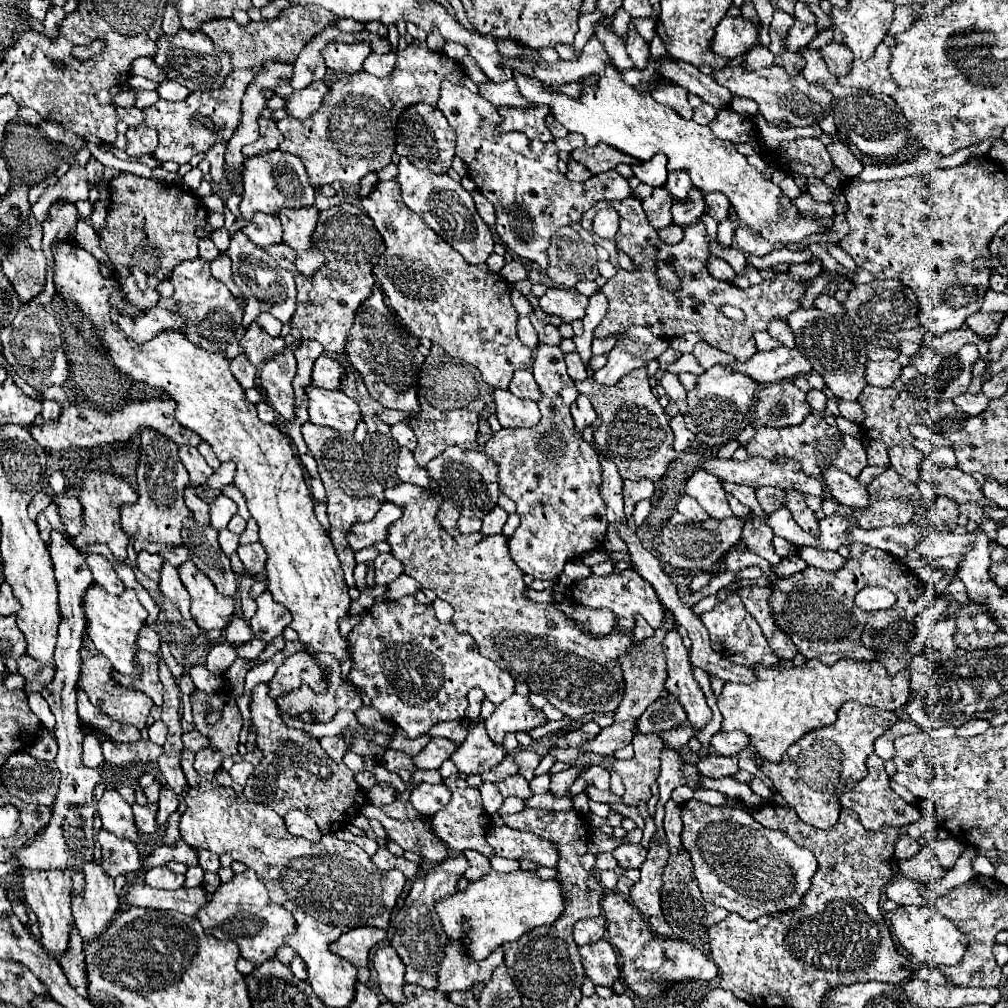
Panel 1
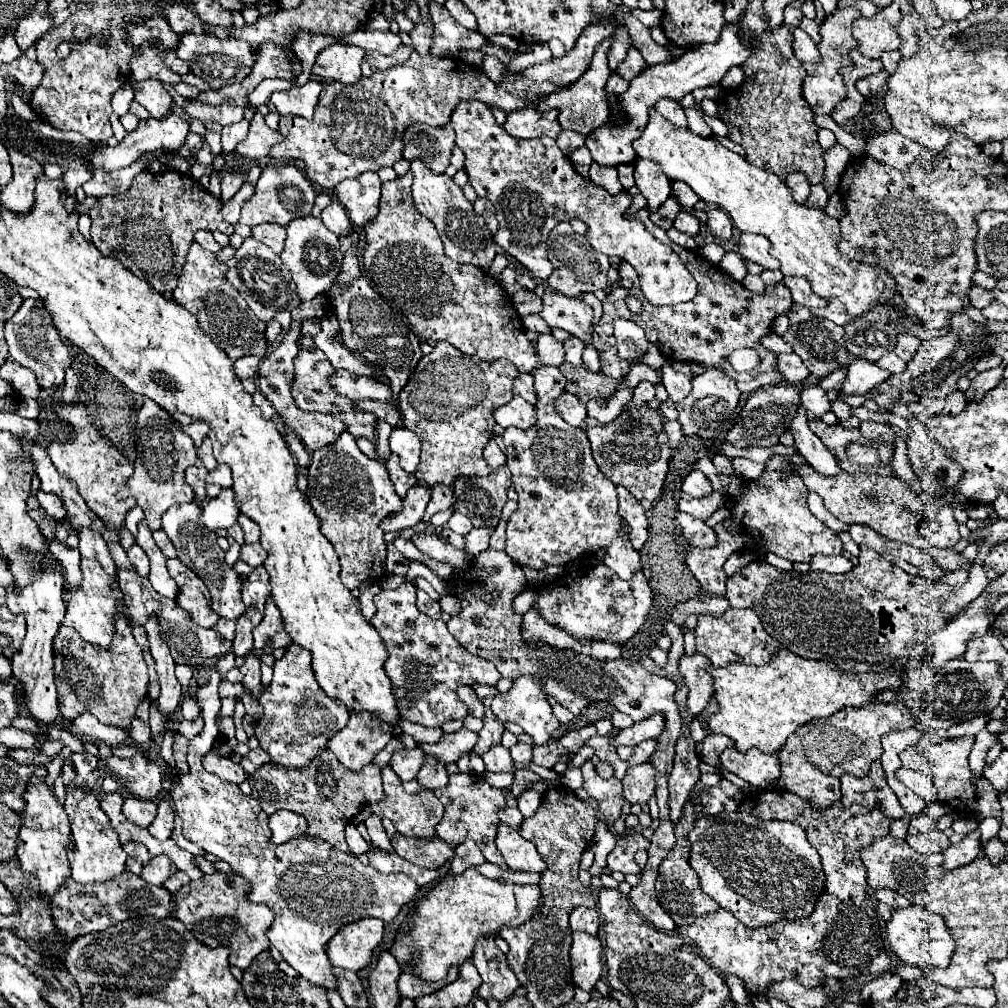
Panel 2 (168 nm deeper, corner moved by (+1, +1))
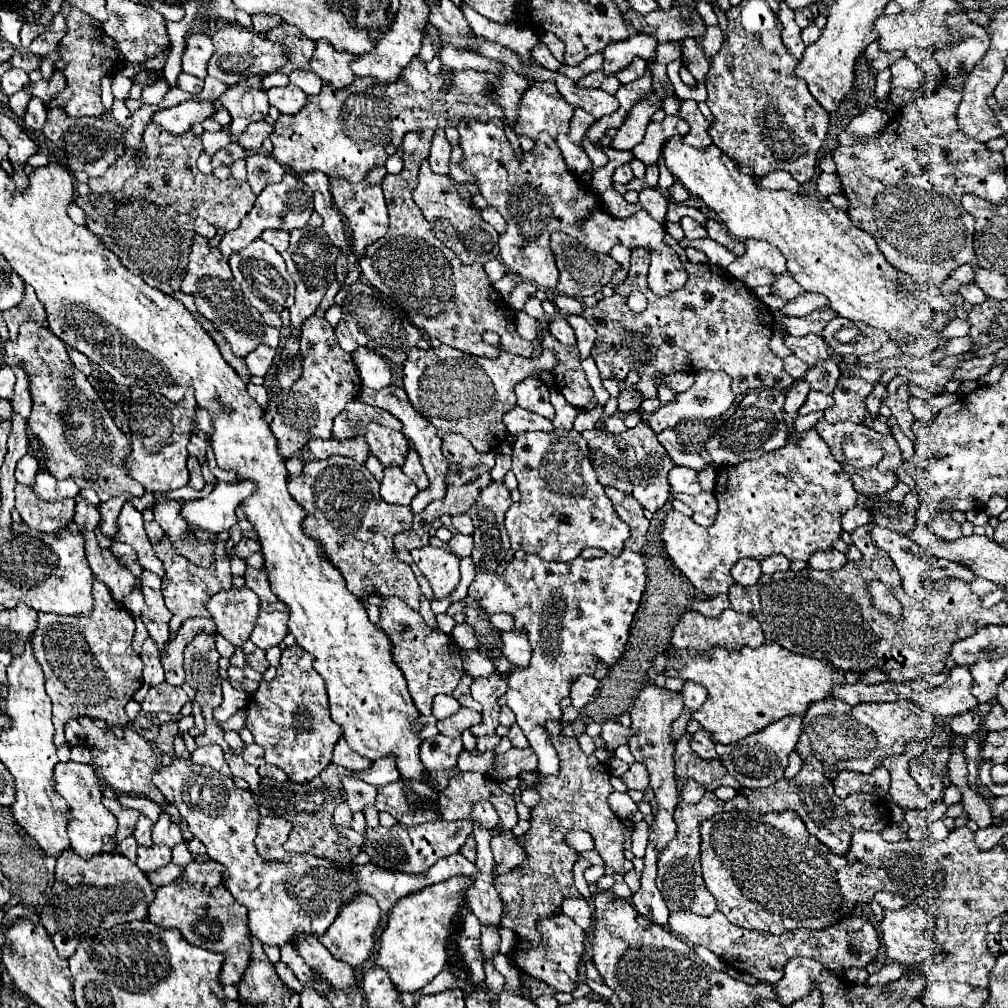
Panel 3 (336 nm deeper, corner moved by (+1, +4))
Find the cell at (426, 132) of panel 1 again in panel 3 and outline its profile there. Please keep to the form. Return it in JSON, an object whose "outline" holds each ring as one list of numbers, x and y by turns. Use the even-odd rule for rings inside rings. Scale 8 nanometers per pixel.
{"outline":[[437,129,431,145,431,155,429,155,431,169,439,175,449,175,449,155,451,155,451,145,445,139,445,131]]}

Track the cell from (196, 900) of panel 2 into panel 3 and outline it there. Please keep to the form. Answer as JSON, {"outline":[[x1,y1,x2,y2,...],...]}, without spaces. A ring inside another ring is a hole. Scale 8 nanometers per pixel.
{"outline":[[215,861,189,863,181,877,173,885,155,889,155,899,149,905,147,919,161,929,179,929,189,945,203,947,207,951,219,951,225,955,219,983,237,985,249,965,251,941,247,927,247,909,233,901,233,895,223,887,221,865]]}

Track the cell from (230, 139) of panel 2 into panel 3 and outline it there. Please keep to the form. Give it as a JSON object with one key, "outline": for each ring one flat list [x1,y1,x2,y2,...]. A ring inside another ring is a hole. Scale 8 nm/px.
{"outline":[[249,77,237,85,229,85,219,97,221,105,231,113,233,121,229,125,231,135,241,135,241,131,253,123,261,121,267,115,267,91,261,87,259,77]]}

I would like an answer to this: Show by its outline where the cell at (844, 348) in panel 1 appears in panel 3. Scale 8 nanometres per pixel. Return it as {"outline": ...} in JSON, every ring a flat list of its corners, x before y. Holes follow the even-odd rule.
{"outline":[[809,333,805,337,791,337,791,335,787,335,785,337,785,345,793,351,795,357,799,357,809,367,817,365,819,361,829,359,827,343,823,341,823,337,813,335,813,333]]}

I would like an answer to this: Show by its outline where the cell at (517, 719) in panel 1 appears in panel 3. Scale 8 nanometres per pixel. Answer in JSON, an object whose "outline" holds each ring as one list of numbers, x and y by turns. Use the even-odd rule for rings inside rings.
{"outline":[[623,549,621,555,603,555,599,559,583,559,577,557,571,563,555,563,537,557,535,553,525,559,513,557,507,569,501,575,477,573,475,581,469,587,469,597,477,599,481,607,489,613,509,613,513,617,513,631,523,631,529,637,533,657,527,669,513,671,509,675,509,691,499,697,499,705,507,705,517,715,517,725,523,729,529,745,539,757,539,773,557,775,559,773,559,757,549,741,549,733,545,731,547,719,561,719,561,699,569,697,571,683,581,675,593,675,597,671,597,661,603,661,607,667,615,665,627,645,629,627,633,615,639,607,641,595,645,589,645,565,639,553,631,549]]}

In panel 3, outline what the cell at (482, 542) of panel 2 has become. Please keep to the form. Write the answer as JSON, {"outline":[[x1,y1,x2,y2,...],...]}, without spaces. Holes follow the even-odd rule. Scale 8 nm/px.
{"outline":[[457,533,457,535,451,537,451,541,447,541,447,545,449,545,449,551,455,557,463,559,463,557,469,557,469,553,473,551,473,537,467,537,467,535]]}

